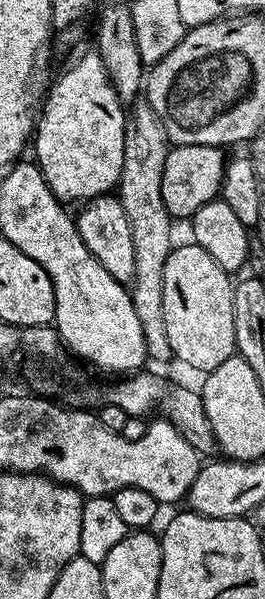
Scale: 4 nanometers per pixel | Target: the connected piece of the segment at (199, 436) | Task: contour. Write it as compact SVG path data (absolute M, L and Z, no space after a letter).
M141 369L131 375L126 375L115 380L116 387L92 387L88 395L97 399L97 404L118 405L118 409L126 409L129 417L148 417L153 413L159 413L163 418L180 430L182 437L190 441L194 450L201 456L212 457L217 454L218 448L214 429L210 429L210 417L206 417L206 407L200 396L200 391L191 391L180 383L171 383L160 375L155 375L149 369Z

